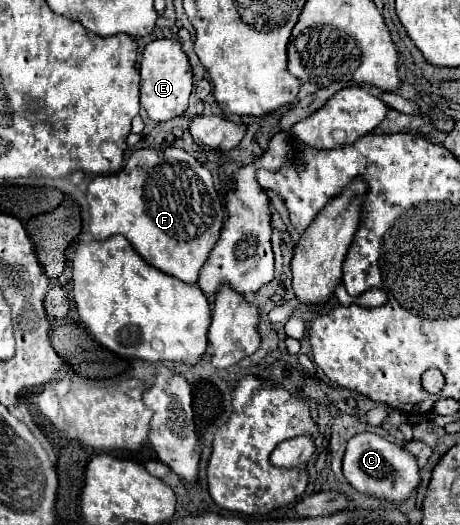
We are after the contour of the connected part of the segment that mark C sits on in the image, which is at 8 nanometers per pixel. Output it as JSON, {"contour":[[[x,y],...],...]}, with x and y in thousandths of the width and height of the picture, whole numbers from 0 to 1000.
{"contour":[[[807,823],[776,827],[754,842],[754,861],[746,872],[746,903],[750,914],[776,937],[807,949],[828,949],[850,960],[876,960],[915,922],[915,895],[907,888],[907,872],[880,853]]]}

